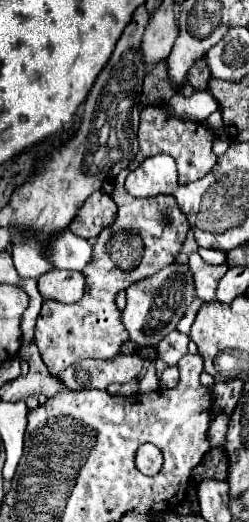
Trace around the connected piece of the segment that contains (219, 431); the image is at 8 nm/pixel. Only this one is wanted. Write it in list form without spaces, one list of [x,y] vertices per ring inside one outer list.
[[[220,413],[213,417],[211,421],[211,427],[209,427],[209,441],[211,441],[211,447],[221,447],[223,445],[223,437],[227,433],[230,416]]]

